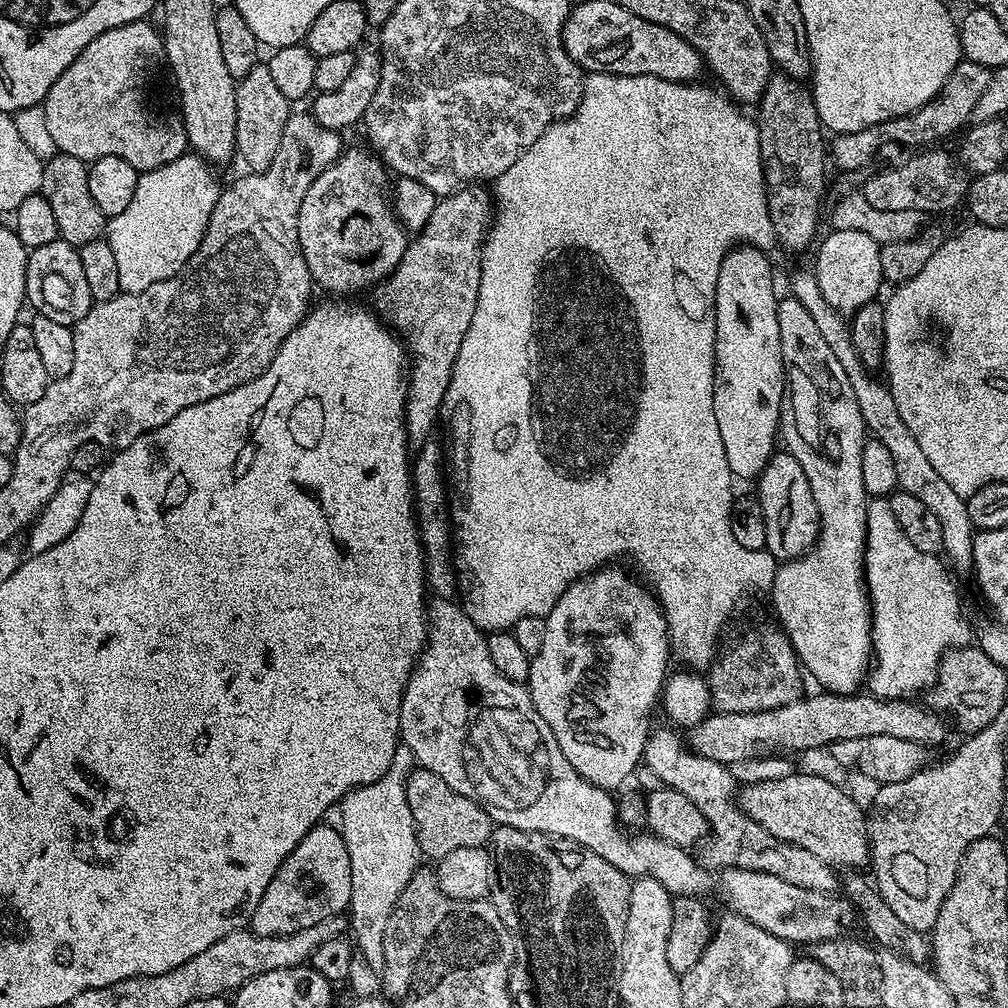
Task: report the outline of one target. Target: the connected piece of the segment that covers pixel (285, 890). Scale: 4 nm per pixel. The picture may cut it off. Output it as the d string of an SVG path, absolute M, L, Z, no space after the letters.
M323 822L316 825L294 846L294 850L278 866L278 874L270 878L258 910L250 921L251 931L258 936L285 936L310 926L318 926L331 916L341 915L350 902L350 854L346 854L344 835Z

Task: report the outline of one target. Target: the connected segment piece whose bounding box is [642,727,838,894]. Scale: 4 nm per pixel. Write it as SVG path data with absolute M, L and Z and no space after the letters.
M660 728L657 732L655 729L649 735L642 757L643 767L648 767L660 779L657 781L661 785L686 794L686 798L690 798L690 802L698 806L698 810L702 810L708 820L710 840L713 840L712 856L720 866L774 874L781 876L786 882L819 892L832 894L837 891L838 876L829 864L814 858L810 850L802 850L798 846L774 838L769 832L762 830L758 822L754 822L741 811L736 801L738 783L736 784L735 778L732 777L733 769L729 765L702 758L682 743L679 731L668 728Z

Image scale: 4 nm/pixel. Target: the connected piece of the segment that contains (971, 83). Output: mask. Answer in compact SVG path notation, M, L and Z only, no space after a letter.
M961 59L950 78L946 78L940 93L930 102L926 102L926 106L914 110L909 116L884 120L866 130L839 133L833 139L836 141L833 144L831 141L830 144L831 159L832 156L836 159L838 167L845 168L848 172L856 172L859 168L866 167L879 154L880 148L886 147L887 144L909 144L912 150L916 150L921 146L935 145L932 144L935 140L944 140L951 132L959 133L972 120L974 106L978 106L978 98L982 98L986 86L990 86L991 77L992 72L986 66L978 66L974 62Z

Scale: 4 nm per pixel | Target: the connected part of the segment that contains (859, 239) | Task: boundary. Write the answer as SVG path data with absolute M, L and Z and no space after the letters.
M832 230L824 241L819 241L816 252L816 281L818 290L822 290L822 298L834 306L841 314L851 314L864 306L866 302L877 299L881 294L880 284L885 283L882 274L881 245L874 238L862 234L859 230Z

